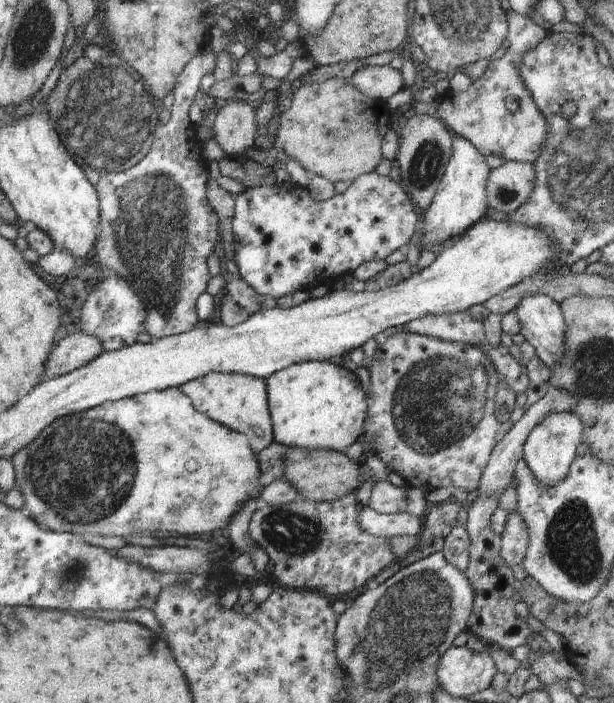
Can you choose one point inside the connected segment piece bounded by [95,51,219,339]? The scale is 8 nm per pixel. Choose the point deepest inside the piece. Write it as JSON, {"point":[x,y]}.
{"point":[157,229]}

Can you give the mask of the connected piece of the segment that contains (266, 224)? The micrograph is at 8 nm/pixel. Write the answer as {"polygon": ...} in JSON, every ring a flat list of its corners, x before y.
{"polygon":[[376,172,358,176,348,190,342,194,337,192,333,198,323,202,313,200,306,187,301,188,293,181,246,189,234,197,236,210,232,230,240,276,261,296,271,296,276,300,298,290,312,289,318,284,330,282,333,286,335,281,353,274,366,262,386,260,393,252,408,245,418,230,421,217,419,211,414,211,405,187]]}

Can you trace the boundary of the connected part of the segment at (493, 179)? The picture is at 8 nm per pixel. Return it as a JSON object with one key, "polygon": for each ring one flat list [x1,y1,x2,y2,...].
{"polygon":[[507,161,488,172,486,202,491,211,512,213,532,194,536,170,531,163]]}

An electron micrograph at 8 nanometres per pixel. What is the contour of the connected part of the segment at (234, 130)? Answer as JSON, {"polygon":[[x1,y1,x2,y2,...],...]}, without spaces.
{"polygon":[[238,100,228,101,216,114,213,144,220,144,228,157,243,157,248,148,254,147,261,131,254,116,254,105]]}

